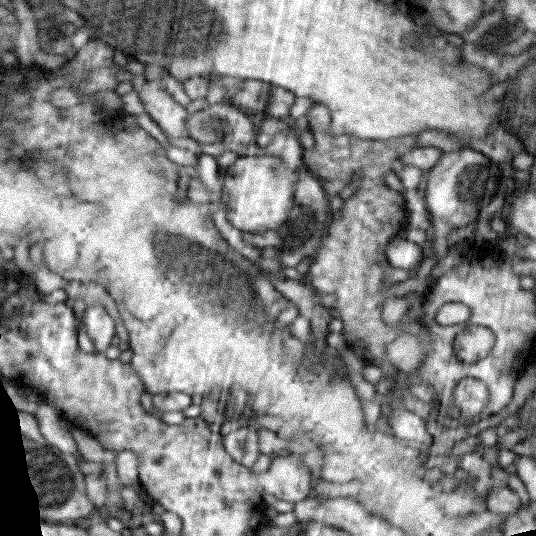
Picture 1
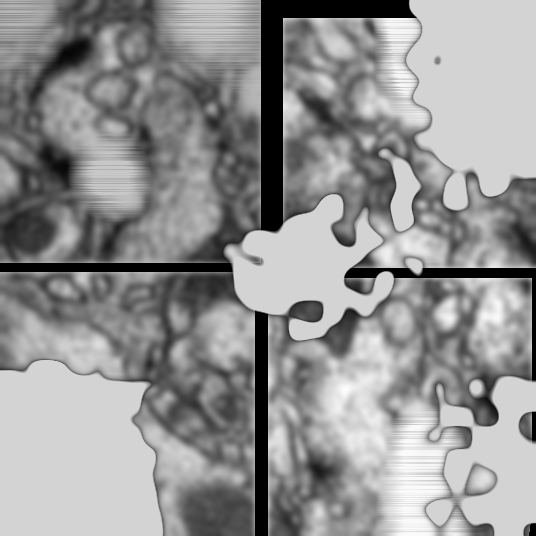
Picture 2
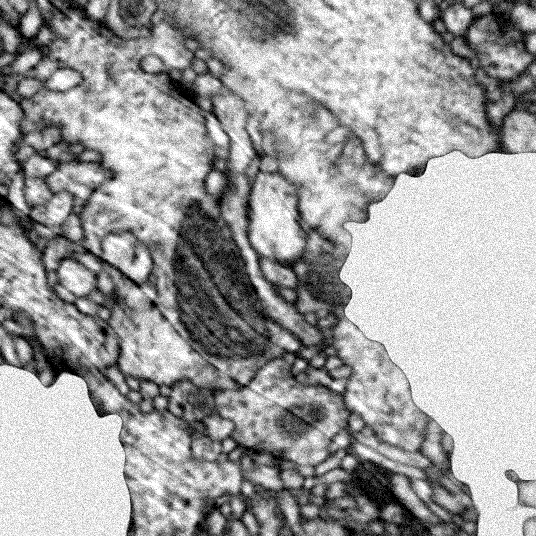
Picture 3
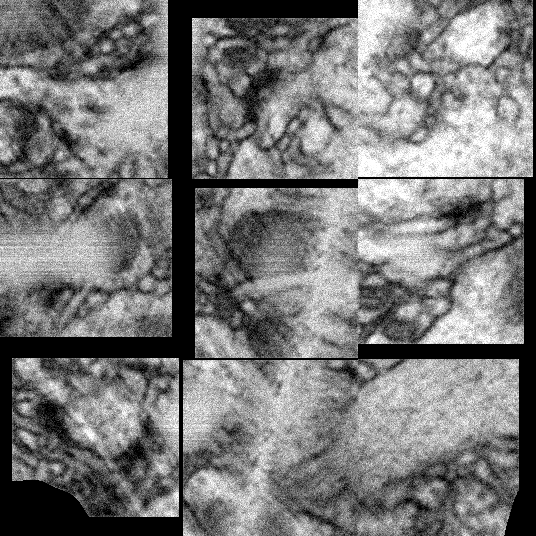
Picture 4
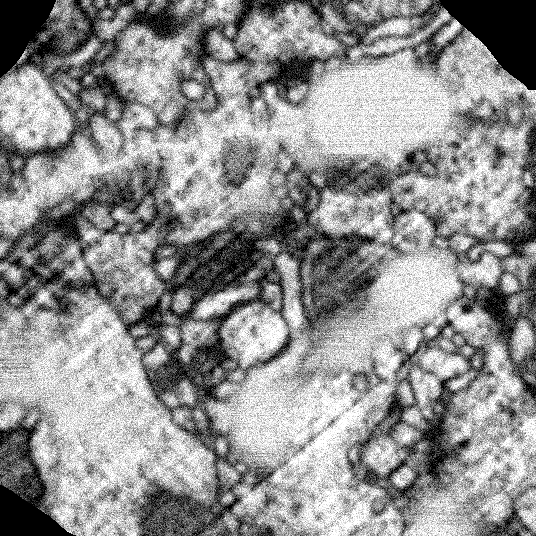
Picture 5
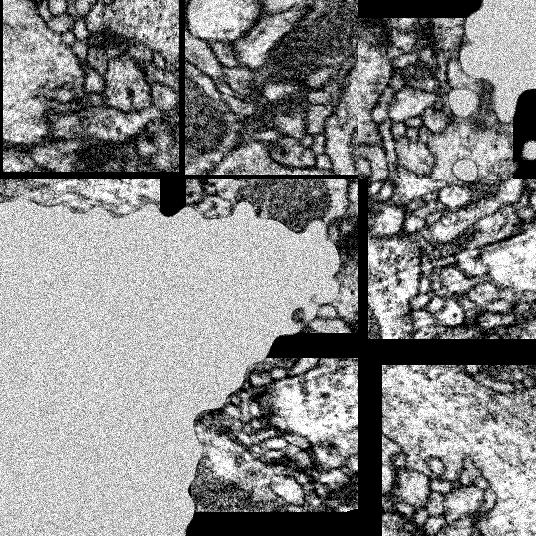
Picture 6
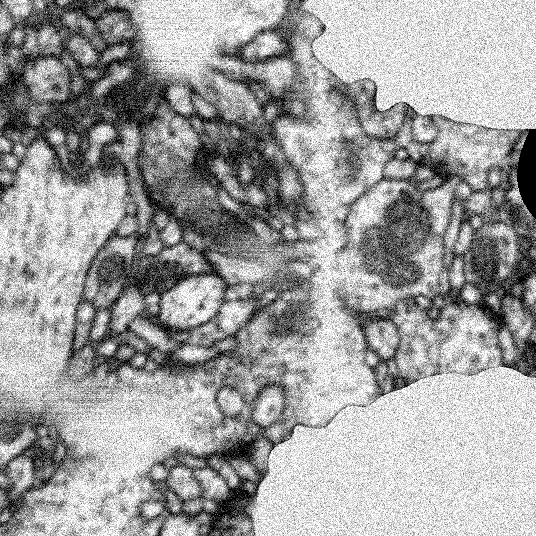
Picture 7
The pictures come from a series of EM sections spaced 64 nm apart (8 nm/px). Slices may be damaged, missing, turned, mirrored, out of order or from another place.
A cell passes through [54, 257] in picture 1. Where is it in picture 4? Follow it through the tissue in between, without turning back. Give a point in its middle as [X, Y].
[398, 83]

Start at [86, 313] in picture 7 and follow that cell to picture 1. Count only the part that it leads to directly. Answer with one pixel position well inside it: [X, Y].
[234, 84]

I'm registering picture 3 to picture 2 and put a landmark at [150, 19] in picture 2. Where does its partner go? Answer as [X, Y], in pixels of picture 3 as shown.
[439, 508]

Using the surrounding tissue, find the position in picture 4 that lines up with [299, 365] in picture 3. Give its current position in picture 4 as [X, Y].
[200, 282]

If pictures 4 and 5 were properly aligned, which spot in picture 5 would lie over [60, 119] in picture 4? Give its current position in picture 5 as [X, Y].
[494, 119]

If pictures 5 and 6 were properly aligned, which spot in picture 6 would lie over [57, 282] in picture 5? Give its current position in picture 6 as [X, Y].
[79, 140]

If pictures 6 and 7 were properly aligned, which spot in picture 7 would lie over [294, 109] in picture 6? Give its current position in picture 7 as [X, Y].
[304, 251]

